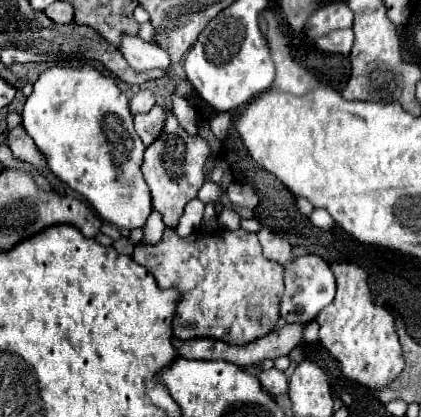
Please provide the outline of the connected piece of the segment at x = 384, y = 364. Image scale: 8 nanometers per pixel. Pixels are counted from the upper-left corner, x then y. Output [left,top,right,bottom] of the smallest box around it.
[316,264,404,390]

